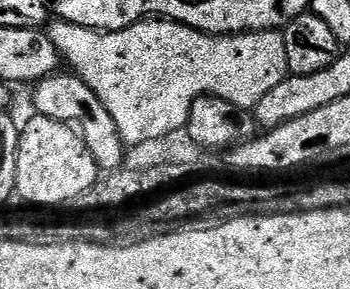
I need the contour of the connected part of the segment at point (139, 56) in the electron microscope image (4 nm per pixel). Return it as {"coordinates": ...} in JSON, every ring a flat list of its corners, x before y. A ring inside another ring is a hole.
{"coordinates":[[65,20,59,22,51,21,48,26,48,33,52,44,56,44,58,49,58,57,63,63,66,62,71,71,77,77,81,78,84,84,88,84,88,88,92,88,92,92,96,92,96,96,100,100,100,104,104,104,104,108,108,108,108,116,112,116,112,120,116,122,116,128,120,132,123,143,127,147,145,146,147,144,157,143,159,140,166,140,169,134,174,134,183,129,188,120,188,112,192,112,192,104,198,98,219,98,228,104,232,104,235,110,239,112,250,112,256,103,264,100,264,96,268,96,268,92,272,92,272,88,276,88,276,84,280,84,290,74,288,68,288,52,284,52,284,36,277,30,248,30,244,34,203,34,201,30,194,30,190,26,185,26,179,22,169,20,143,20,132,24,123,30,89,30,80,24,72,24]]}

